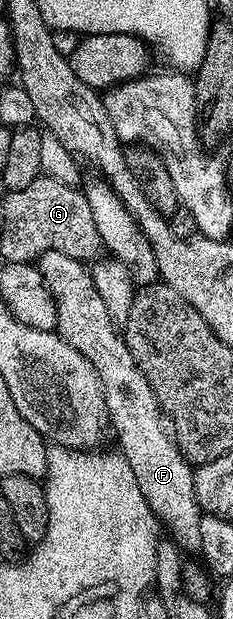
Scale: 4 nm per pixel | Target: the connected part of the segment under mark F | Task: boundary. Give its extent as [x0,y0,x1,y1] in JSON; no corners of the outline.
[35,251,203,552]

